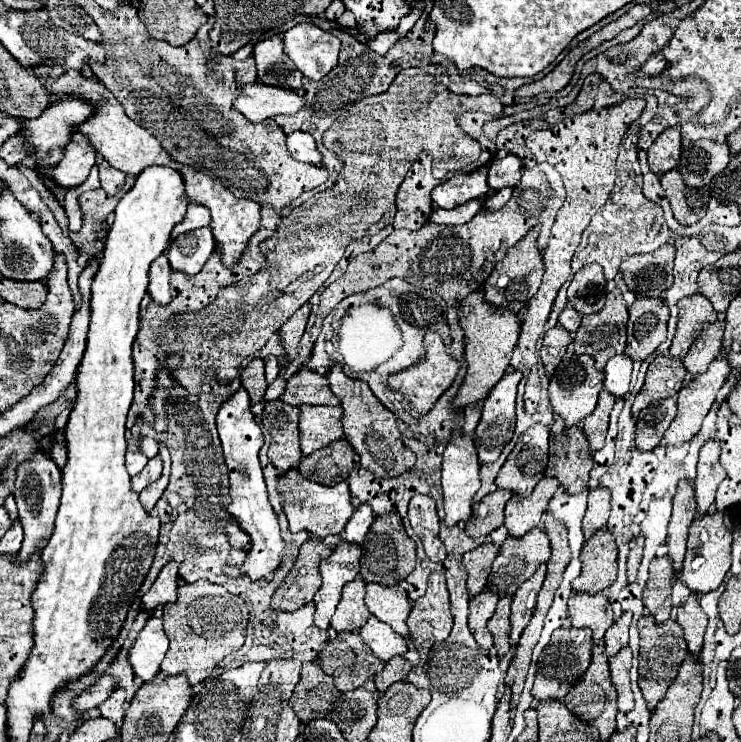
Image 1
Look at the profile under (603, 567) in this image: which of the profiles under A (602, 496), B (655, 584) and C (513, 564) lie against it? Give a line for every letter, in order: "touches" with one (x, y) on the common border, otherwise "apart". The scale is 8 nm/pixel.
A: touches (595, 532)
B: apart
C: apart

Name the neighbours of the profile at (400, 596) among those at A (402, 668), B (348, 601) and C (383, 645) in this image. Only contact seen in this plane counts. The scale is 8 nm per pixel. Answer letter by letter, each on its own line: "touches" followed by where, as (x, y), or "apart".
A: apart
B: touches (364, 600)
C: touches (389, 626)

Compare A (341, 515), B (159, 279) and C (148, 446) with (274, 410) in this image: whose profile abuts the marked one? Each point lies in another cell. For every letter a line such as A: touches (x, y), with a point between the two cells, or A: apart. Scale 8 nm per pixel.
A: touches (287, 470)
B: apart
C: apart

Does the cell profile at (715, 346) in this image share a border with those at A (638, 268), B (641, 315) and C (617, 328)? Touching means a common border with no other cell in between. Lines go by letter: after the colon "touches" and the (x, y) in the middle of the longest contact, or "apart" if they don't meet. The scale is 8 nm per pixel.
A: apart
B: apart
C: apart

